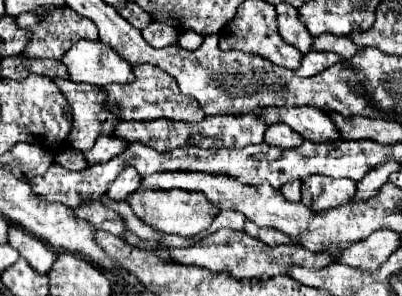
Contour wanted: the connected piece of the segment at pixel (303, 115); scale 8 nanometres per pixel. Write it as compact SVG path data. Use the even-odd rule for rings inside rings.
M297 106L297 108L265 108L261 112L261 118L267 124L285 122L295 132L299 132L303 138L311 142L327 142L327 140L339 140L337 128L329 120L329 116L323 110L317 110L313 106Z

